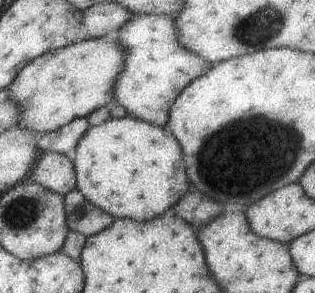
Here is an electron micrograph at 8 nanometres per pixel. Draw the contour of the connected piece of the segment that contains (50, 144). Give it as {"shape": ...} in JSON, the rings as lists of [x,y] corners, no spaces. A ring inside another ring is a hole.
{"shape":[[[87,117],[75,118],[56,130],[45,132],[37,140],[37,148],[40,152],[65,154],[70,160],[74,160],[76,145],[89,128]]]}

